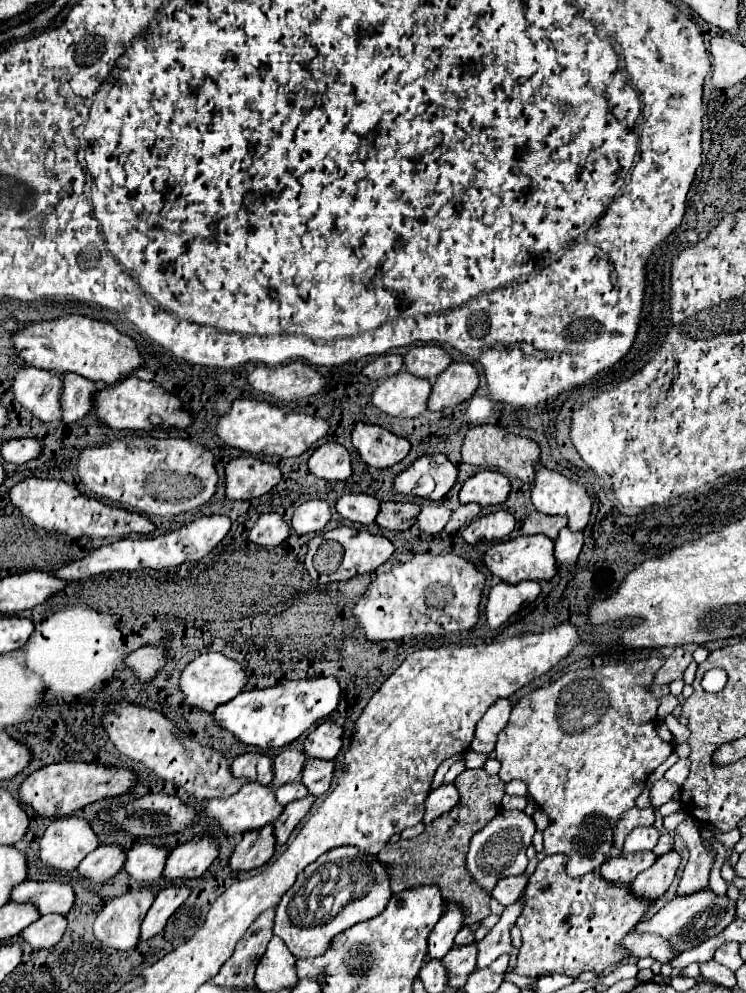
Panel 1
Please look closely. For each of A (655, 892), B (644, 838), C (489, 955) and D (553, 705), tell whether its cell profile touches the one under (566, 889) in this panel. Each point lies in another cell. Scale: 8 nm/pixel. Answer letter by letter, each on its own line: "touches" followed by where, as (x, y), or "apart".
A: touches (636, 897)
B: apart
C: touches (522, 908)
D: touches (565, 866)

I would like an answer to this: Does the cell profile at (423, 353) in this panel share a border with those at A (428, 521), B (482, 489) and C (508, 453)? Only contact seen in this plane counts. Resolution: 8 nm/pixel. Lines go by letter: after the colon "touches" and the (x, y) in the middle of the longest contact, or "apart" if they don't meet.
A: apart
B: apart
C: apart

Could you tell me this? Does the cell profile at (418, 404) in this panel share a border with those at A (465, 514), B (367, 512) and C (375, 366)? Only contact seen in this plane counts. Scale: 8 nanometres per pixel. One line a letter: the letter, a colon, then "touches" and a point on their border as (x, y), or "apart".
A: apart
B: apart
C: touches (394, 373)

